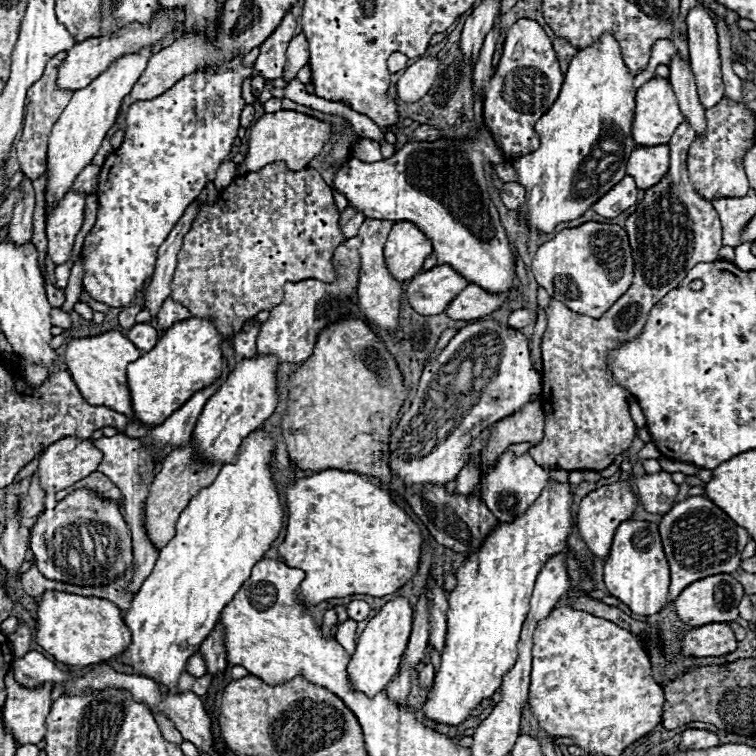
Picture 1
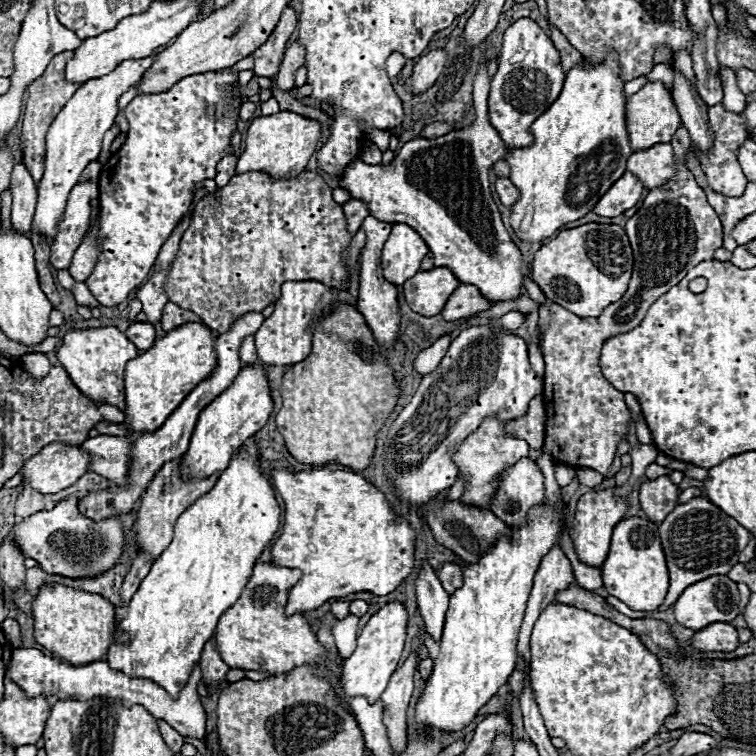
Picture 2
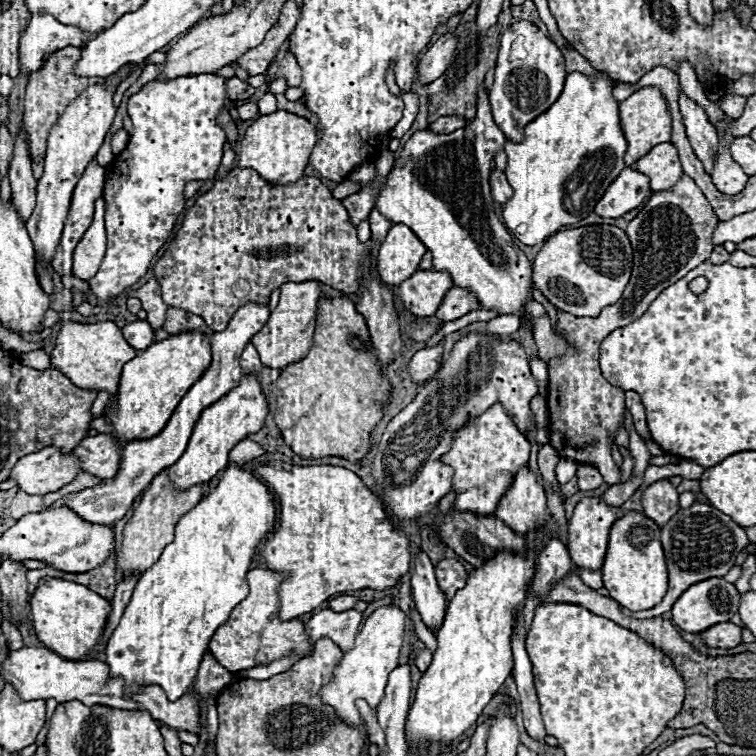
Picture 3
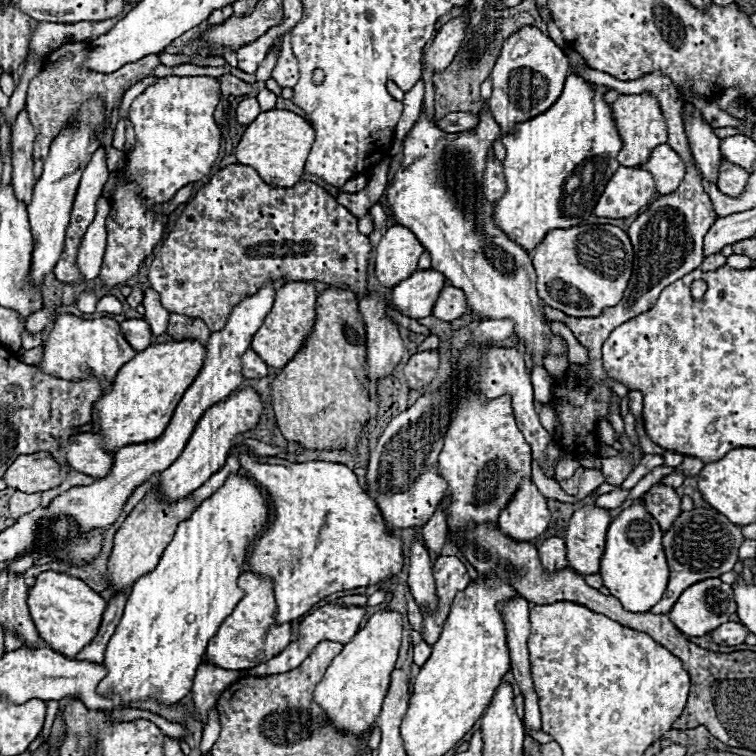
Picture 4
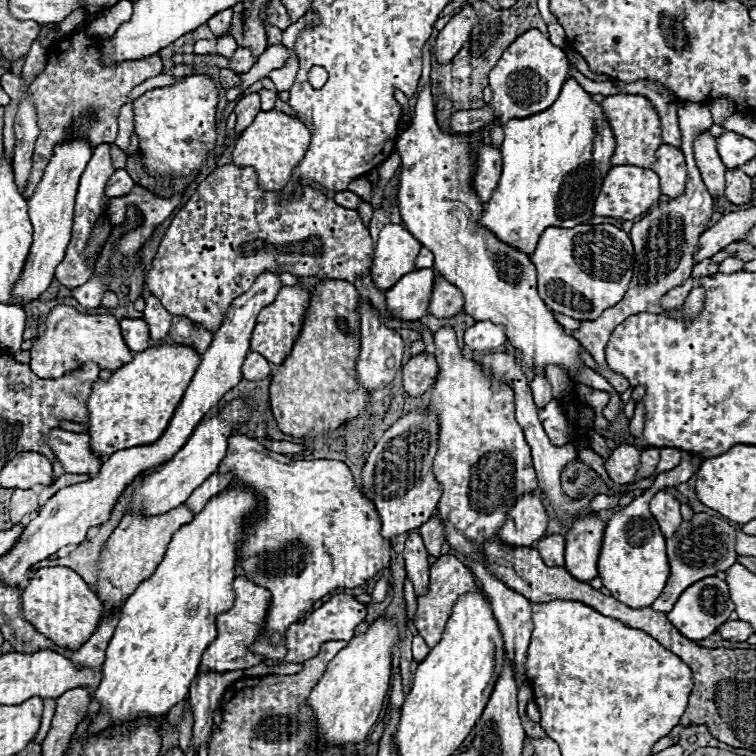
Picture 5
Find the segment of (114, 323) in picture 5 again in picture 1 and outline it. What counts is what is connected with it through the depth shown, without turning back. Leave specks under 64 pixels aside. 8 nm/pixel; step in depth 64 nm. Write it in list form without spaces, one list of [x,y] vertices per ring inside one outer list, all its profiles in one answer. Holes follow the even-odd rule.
[[[116,330],[94,338],[68,340],[68,348],[64,352],[68,370],[74,382],[78,384],[82,396],[86,398],[86,402],[92,406],[106,406],[114,412],[126,414],[128,418],[134,418],[134,410],[132,410],[132,396],[126,378],[126,366],[136,358],[140,358],[140,350]]]

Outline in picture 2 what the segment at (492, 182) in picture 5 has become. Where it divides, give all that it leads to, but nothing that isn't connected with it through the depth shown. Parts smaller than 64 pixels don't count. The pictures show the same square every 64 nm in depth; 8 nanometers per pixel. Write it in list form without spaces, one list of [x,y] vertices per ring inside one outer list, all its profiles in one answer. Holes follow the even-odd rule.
[[[508,178],[496,180],[496,192],[498,192],[498,198],[504,206],[514,206],[520,200],[520,190]]]

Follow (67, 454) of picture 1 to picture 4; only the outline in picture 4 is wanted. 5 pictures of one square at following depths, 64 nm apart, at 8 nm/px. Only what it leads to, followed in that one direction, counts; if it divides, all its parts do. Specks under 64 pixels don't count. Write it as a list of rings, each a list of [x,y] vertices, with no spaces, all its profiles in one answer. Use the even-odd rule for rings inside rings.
[[[34,452],[18,456],[4,474],[4,480],[10,488],[34,494],[60,486],[68,474],[70,468],[66,464],[60,466],[48,452]]]

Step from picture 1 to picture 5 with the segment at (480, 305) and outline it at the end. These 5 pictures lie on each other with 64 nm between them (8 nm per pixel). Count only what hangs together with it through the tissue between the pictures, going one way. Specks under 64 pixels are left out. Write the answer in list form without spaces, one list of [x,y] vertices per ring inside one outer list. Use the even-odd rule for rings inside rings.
[[[442,276],[436,280],[434,292],[432,292],[432,300],[428,306],[428,314],[436,316],[436,318],[454,318],[456,314],[460,314],[464,308],[464,298],[462,292],[448,284]]]

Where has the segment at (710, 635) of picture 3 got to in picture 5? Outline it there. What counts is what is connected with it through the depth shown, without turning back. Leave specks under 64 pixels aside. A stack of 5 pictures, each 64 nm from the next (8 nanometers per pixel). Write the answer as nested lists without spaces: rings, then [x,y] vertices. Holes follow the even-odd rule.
[[[736,620],[736,622],[724,622],[720,628],[718,628],[720,636],[728,642],[746,642],[748,636],[752,634],[752,626],[742,622],[742,620]]]

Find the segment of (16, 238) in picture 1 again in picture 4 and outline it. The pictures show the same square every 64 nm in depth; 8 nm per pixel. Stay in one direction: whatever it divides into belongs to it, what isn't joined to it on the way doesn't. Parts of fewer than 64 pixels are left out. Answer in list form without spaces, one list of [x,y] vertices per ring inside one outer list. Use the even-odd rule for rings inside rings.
[[[28,112],[18,114],[18,122],[12,128],[12,188],[14,196],[30,206],[36,178],[32,174],[32,142],[34,130],[28,120]]]

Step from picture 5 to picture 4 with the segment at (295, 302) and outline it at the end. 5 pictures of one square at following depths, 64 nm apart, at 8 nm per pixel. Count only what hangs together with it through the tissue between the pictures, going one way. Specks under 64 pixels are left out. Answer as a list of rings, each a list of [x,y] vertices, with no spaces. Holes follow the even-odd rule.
[[[286,282],[278,292],[272,310],[264,318],[264,324],[252,338],[252,350],[260,354],[260,358],[272,368],[284,368],[306,344],[314,328],[316,318],[316,288],[308,282]]]

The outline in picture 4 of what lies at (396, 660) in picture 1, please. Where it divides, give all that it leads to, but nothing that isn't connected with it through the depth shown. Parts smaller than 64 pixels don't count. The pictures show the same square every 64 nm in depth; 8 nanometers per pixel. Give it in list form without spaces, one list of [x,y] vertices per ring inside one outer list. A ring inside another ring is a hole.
[[[380,610],[370,616],[366,626],[358,630],[352,642],[344,646],[340,656],[332,660],[324,680],[314,690],[314,700],[326,710],[332,724],[350,734],[364,734],[376,722],[382,700],[390,684],[390,672],[394,670],[402,640],[402,616],[394,610]]]

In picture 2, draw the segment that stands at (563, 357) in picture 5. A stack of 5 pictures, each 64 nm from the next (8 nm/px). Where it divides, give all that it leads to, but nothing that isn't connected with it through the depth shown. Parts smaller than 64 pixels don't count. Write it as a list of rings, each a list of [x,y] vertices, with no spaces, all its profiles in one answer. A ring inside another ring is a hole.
[[[484,58],[478,66],[474,76],[474,108],[476,108],[476,122],[454,134],[446,134],[434,140],[414,138],[406,142],[394,160],[386,166],[370,166],[362,160],[354,160],[344,174],[340,176],[340,186],[350,192],[350,198],[366,202],[370,216],[382,222],[406,222],[412,226],[430,246],[434,254],[434,266],[444,266],[454,272],[454,276],[462,284],[474,284],[478,290],[492,302],[498,300],[514,300],[520,296],[522,278],[530,274],[522,260],[520,250],[510,240],[506,232],[500,212],[494,204],[494,198],[488,188],[486,172],[490,166],[502,158],[506,158],[506,150],[502,148],[502,140],[498,132],[488,122],[488,92],[490,92],[490,76],[488,76],[488,60]]]

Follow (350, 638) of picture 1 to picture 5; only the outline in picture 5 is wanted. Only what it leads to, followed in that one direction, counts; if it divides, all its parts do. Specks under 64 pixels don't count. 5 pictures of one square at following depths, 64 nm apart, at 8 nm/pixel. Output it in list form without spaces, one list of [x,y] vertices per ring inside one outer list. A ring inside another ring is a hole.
[[[340,594],[330,598],[322,608],[314,610],[308,618],[304,618],[302,622],[296,622],[288,628],[286,632],[286,656],[280,660],[282,664],[292,662],[292,664],[302,664],[304,660],[316,656],[316,652],[320,650],[320,644],[330,642],[330,640],[350,640],[354,636],[354,628],[366,618],[366,606],[356,602],[354,596],[348,594]]]

